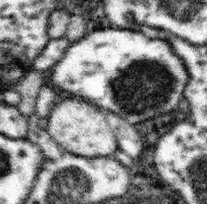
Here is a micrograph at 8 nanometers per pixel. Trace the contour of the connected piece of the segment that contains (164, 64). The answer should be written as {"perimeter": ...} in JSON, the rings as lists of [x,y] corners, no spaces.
{"perimeter":[[[92,26],[79,40],[68,45],[62,59],[45,73],[47,84],[56,90],[72,93],[99,109],[116,113],[136,125],[158,115],[178,109],[183,97],[184,85],[189,80],[183,61],[176,55],[163,39],[151,39],[139,31],[116,27],[98,28]]]}

